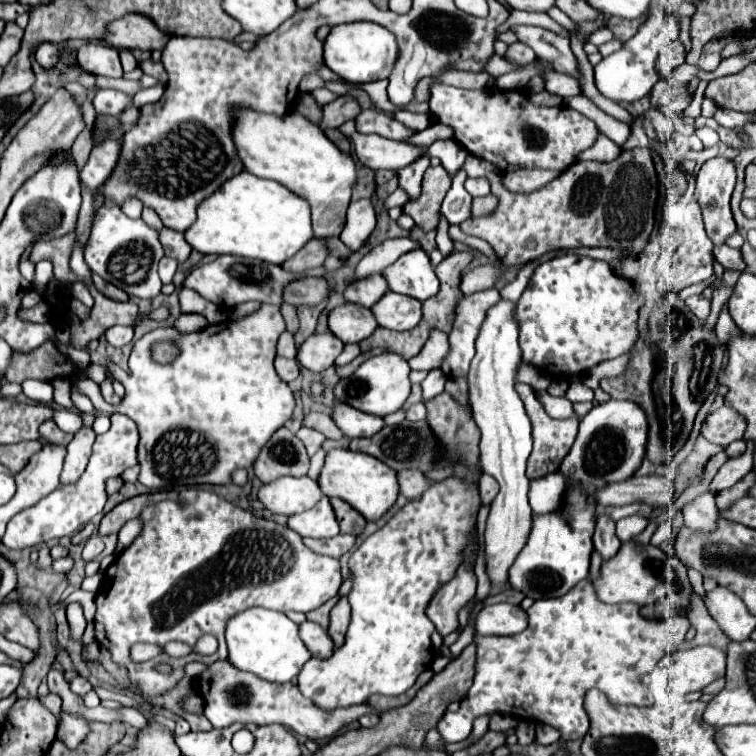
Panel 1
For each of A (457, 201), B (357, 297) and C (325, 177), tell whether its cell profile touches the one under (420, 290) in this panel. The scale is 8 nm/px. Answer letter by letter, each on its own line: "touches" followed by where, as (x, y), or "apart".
A: apart
B: touches (385, 280)
C: apart

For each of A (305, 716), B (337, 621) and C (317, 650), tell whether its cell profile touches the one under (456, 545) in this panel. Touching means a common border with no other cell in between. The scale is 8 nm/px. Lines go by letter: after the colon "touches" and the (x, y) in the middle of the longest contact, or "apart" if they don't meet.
A: touches (319, 705)
B: touches (348, 624)
C: touches (324, 658)

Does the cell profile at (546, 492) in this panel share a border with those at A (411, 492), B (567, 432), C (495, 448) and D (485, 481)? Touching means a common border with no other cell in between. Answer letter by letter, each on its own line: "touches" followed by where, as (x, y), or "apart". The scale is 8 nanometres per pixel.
A: apart
B: touches (544, 476)
C: touches (528, 500)
D: apart

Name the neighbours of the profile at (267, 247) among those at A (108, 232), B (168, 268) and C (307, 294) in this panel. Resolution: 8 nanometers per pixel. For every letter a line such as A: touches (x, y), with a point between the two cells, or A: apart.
A: touches (186, 240)
B: apart
C: apart

